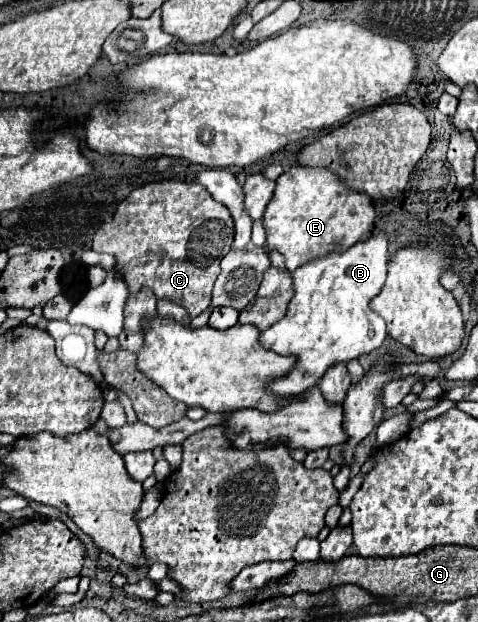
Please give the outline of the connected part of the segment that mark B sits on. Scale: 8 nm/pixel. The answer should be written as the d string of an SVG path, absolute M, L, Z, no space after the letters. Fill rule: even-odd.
M375 232L343 252L329 252L321 258L313 258L293 272L295 294L287 306L285 318L261 332L259 338L267 350L297 356L295 370L271 386L275 394L301 394L309 386L315 386L329 366L359 358L383 344L387 336L385 320L369 308L369 300L377 296L385 284L387 254L387 234Z

